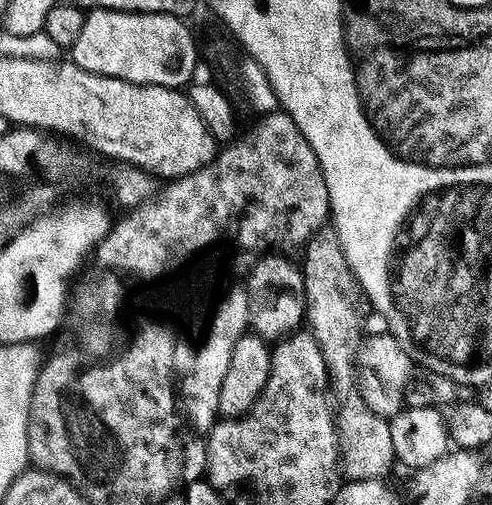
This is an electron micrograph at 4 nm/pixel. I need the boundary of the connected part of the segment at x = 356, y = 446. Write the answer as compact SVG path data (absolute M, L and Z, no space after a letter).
M325 226L315 233L302 251L302 256L305 320L308 325L311 323L309 331L315 337L317 346L321 346L331 379L333 400L337 405L335 425L339 427L341 437L342 475L348 481L383 480L390 474L391 467L396 467L397 457L388 417L378 416L365 402L359 389L359 281L345 258L345 250L341 250L339 235L334 227Z

